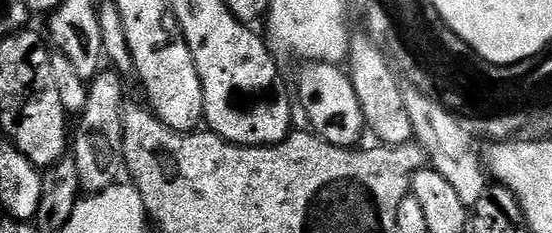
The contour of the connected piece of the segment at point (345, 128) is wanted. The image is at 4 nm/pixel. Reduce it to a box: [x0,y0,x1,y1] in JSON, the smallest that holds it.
[295,62,366,148]

